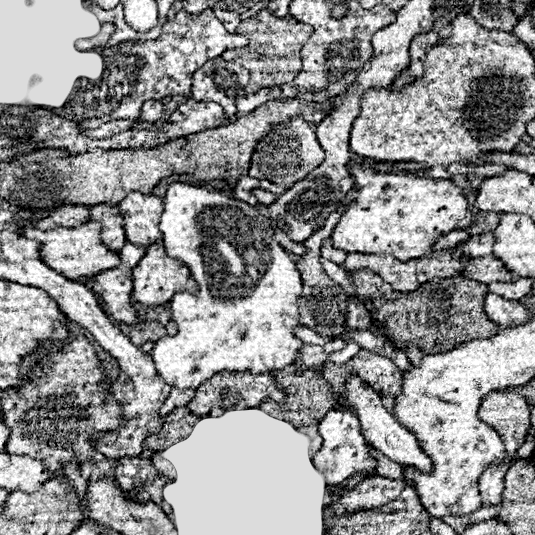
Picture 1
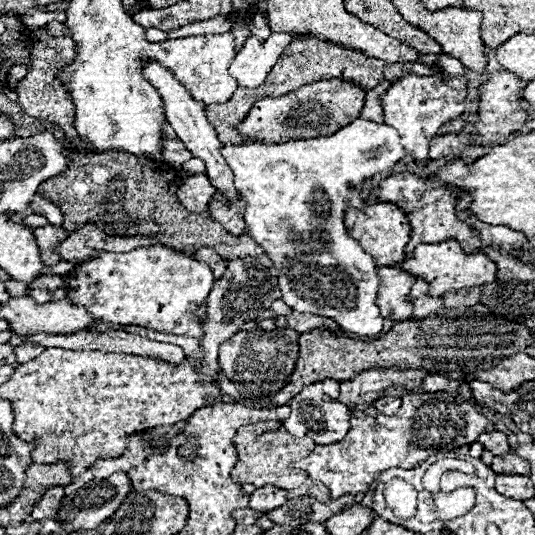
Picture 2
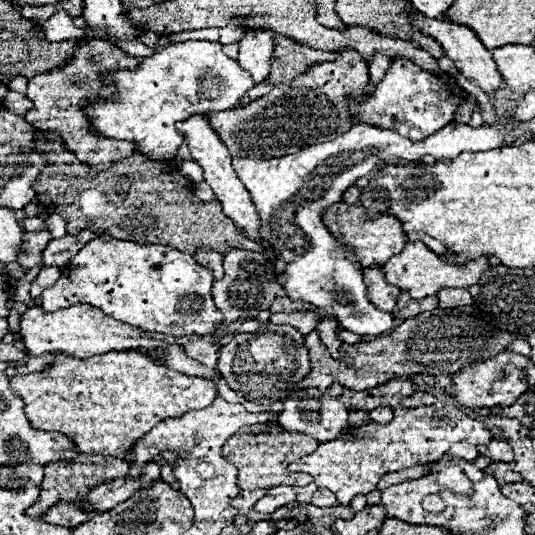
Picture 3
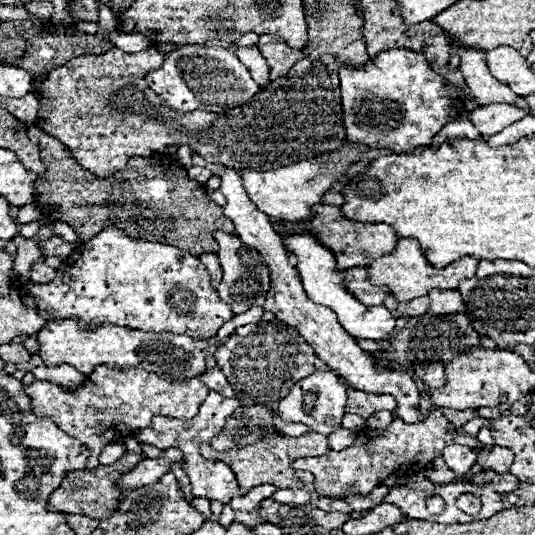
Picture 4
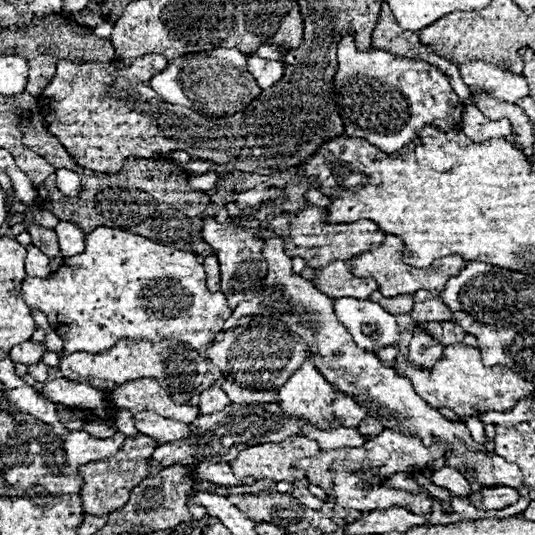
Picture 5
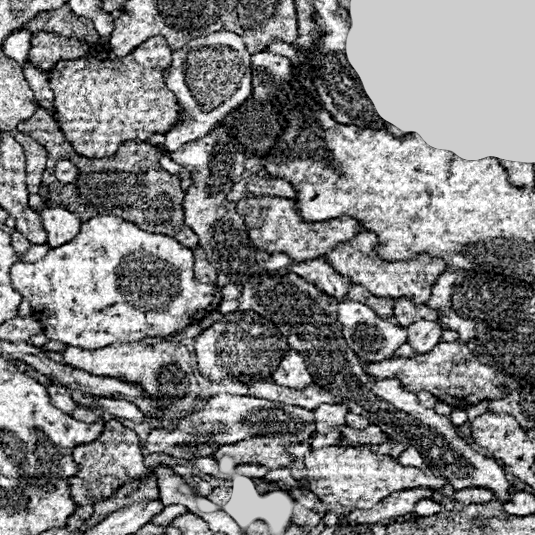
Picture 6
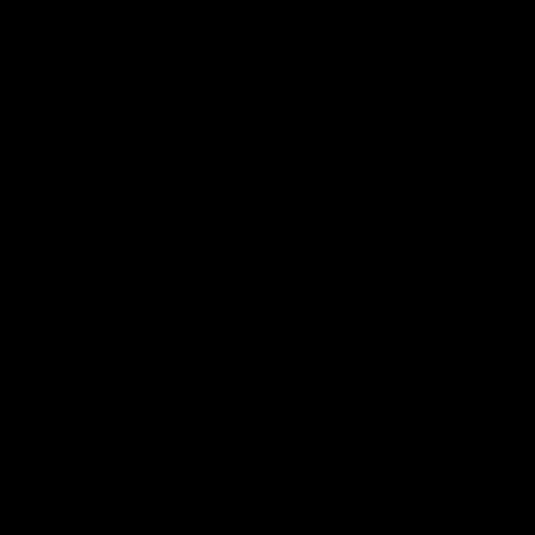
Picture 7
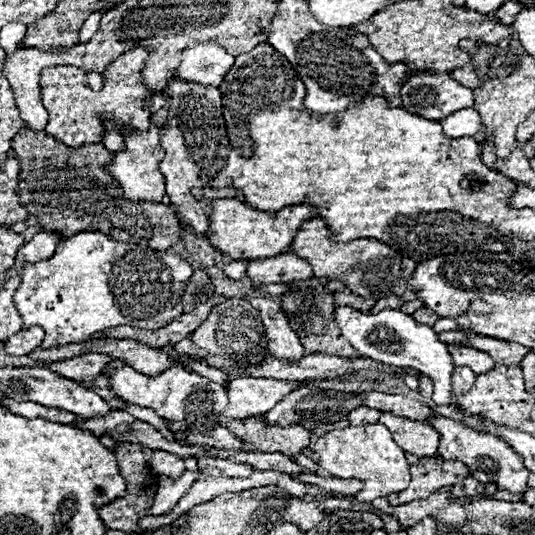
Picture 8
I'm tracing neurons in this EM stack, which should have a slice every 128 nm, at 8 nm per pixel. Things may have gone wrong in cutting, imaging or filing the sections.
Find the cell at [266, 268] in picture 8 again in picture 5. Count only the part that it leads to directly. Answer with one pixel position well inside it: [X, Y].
[336, 279]

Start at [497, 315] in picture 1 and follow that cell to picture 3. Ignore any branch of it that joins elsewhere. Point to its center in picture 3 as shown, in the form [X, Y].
[57, 225]

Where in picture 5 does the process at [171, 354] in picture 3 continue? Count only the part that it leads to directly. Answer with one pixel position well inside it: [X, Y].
[238, 395]

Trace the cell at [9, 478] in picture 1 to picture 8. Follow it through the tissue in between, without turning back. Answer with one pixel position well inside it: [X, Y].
[434, 97]

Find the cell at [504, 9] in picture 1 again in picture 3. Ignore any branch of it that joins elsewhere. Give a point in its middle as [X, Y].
[64, 515]

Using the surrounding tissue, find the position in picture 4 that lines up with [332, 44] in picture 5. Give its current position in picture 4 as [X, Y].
[329, 46]

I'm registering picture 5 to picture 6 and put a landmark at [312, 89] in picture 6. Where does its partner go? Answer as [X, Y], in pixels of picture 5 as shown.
[318, 95]

